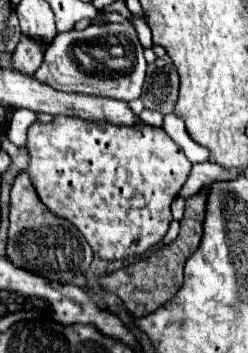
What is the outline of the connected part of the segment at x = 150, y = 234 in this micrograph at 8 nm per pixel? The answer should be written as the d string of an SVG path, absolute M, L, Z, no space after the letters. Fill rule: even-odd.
M55 117L53 123L33 123L27 131L31 175L41 201L59 217L69 219L87 239L93 253L103 259L123 259L141 255L157 245L169 229L169 205L187 181L189 159L179 145L163 131L145 123L111 125L105 121L83 121L77 117Z

